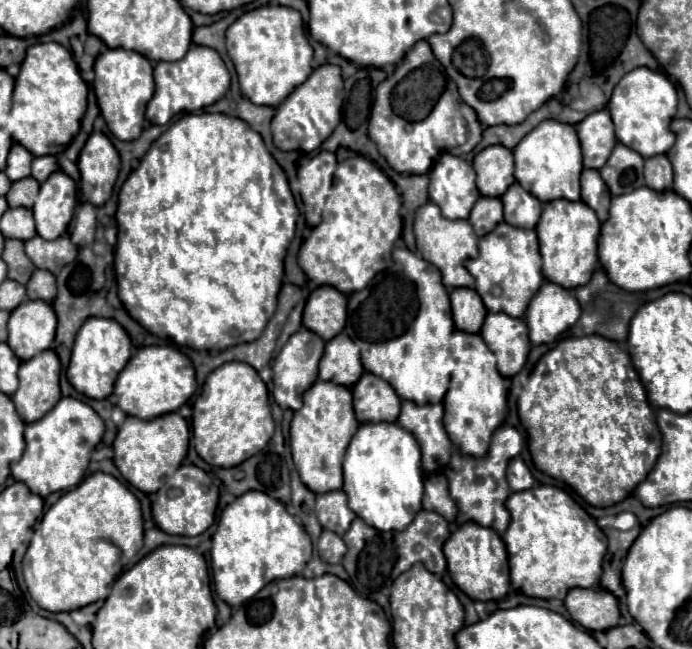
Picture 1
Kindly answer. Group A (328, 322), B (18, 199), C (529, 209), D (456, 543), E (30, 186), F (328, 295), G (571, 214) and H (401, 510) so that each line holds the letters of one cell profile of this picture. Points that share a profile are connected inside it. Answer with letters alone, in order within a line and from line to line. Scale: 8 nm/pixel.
A F
B E
C
D
G
H

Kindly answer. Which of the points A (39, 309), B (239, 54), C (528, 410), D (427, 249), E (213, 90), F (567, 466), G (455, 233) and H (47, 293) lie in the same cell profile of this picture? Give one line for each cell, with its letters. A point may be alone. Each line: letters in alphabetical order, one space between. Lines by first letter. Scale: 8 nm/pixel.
A
B
C F
D G
E
H

